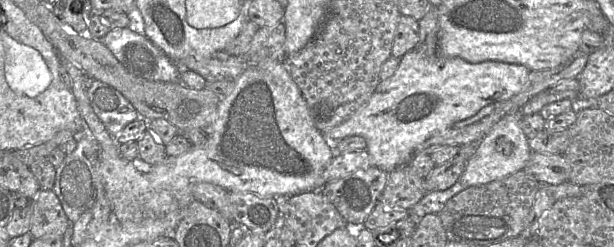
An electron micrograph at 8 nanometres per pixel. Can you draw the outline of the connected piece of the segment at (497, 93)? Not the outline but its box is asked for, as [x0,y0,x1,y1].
[322,49,530,172]

